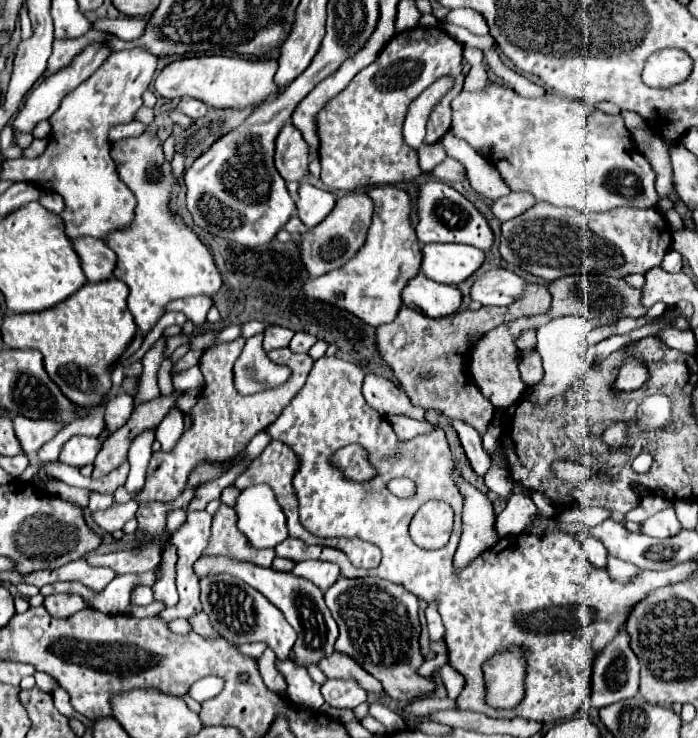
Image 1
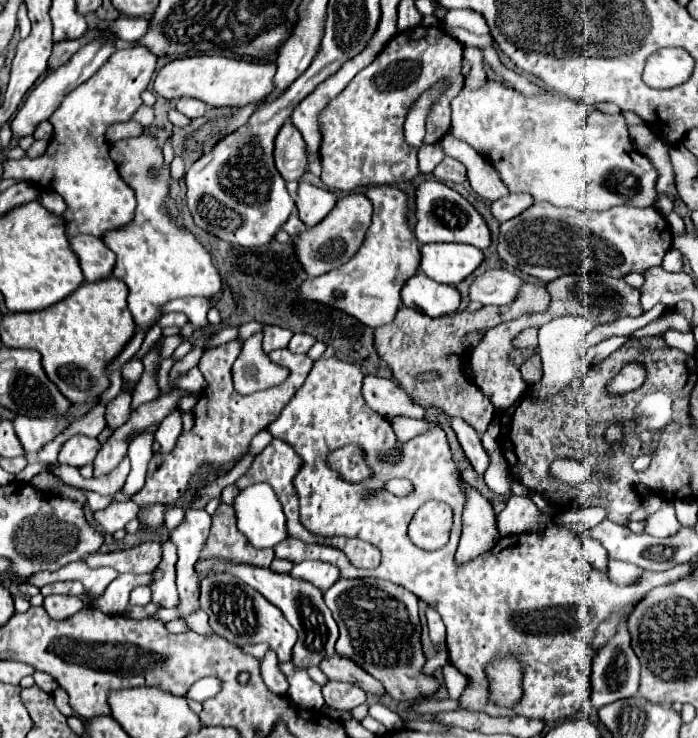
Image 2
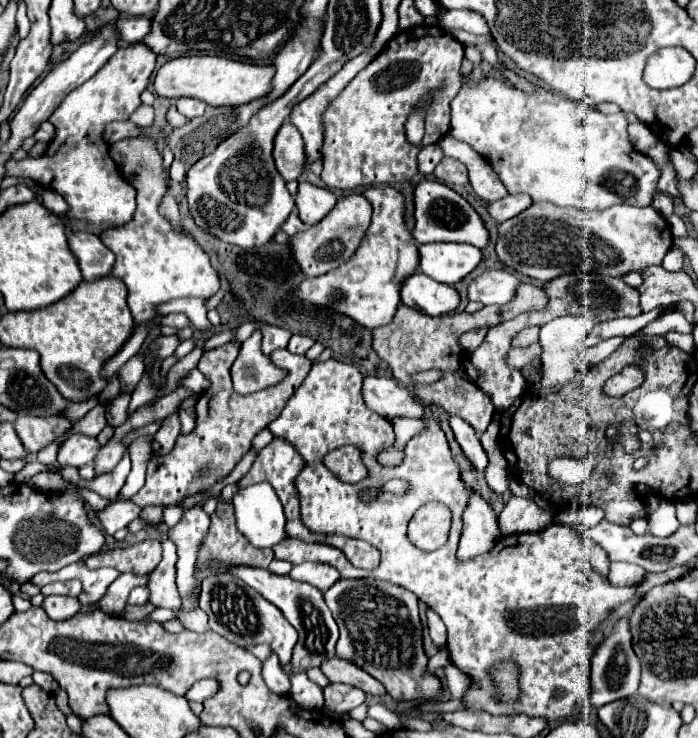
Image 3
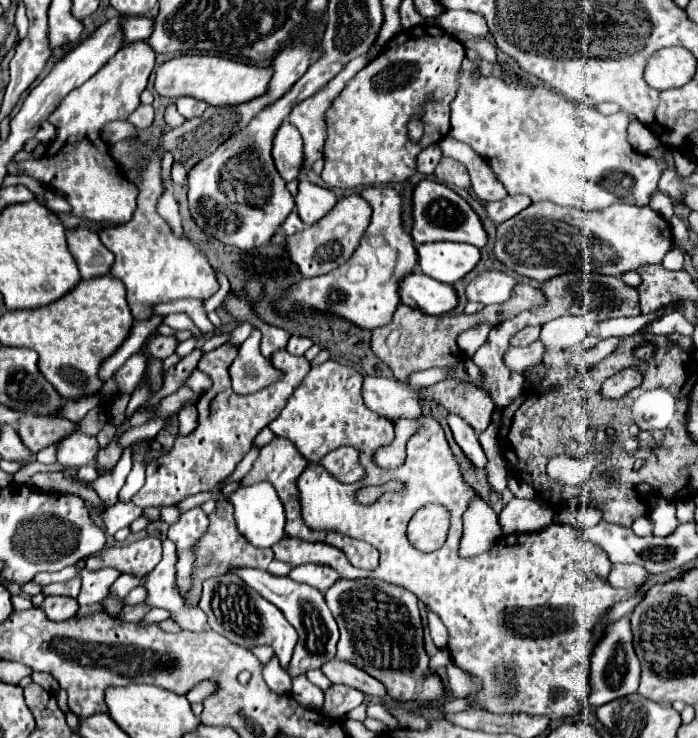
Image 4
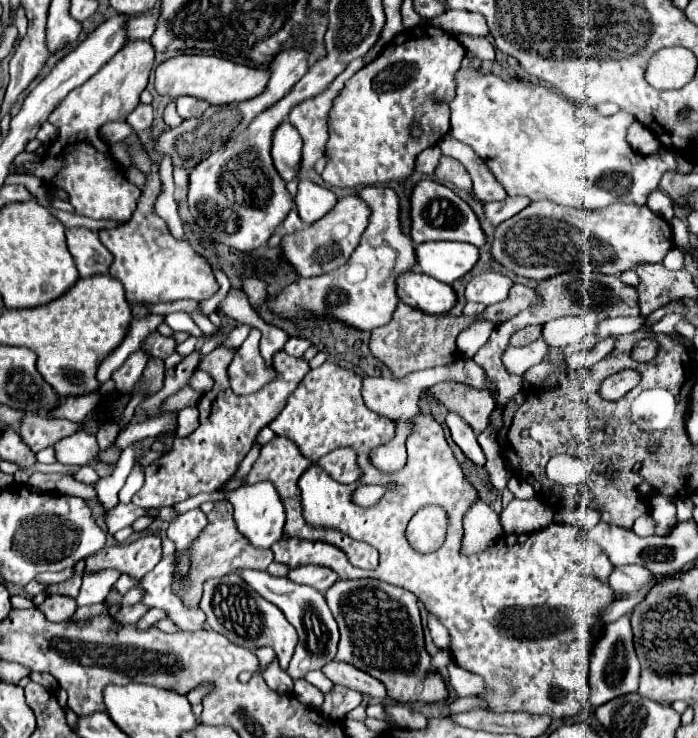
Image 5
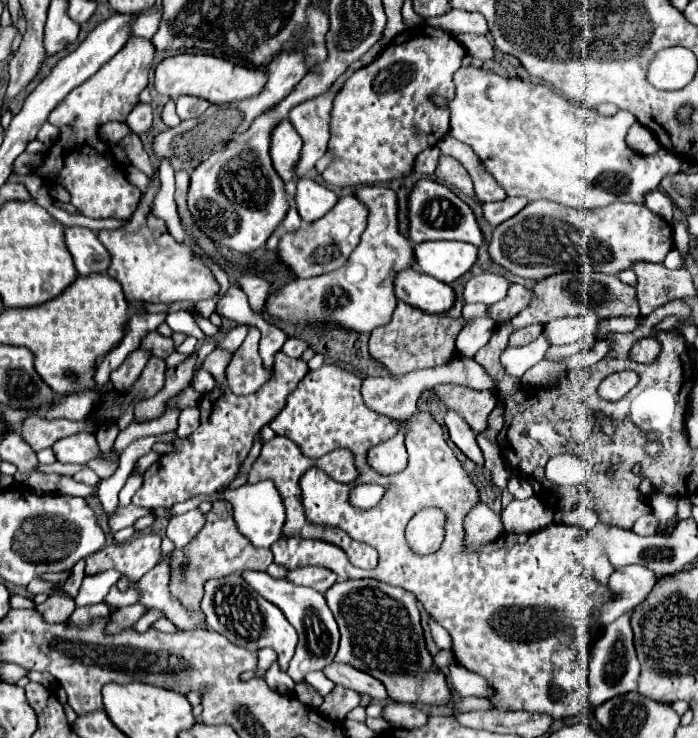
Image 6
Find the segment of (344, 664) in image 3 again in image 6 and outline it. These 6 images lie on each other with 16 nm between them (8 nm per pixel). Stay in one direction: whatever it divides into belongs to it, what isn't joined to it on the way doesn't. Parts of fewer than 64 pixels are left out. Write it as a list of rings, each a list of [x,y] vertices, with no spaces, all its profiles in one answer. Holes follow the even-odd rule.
[[[330,662],[322,672],[324,672],[334,684],[352,688],[352,690],[356,690],[356,692],[360,692],[360,694],[378,698],[378,700],[382,700],[382,702],[388,698],[386,688],[384,688],[384,684],[382,684],[380,680],[372,678],[370,674],[366,674],[366,672],[362,672],[362,670],[352,668],[350,664]]]

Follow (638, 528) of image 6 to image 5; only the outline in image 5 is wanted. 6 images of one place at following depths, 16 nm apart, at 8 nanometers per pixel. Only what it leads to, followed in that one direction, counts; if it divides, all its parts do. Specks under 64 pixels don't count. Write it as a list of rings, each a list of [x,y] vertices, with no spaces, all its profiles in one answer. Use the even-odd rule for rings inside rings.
[[[651,514],[639,517],[633,524],[632,530],[639,536],[654,534],[654,519]]]

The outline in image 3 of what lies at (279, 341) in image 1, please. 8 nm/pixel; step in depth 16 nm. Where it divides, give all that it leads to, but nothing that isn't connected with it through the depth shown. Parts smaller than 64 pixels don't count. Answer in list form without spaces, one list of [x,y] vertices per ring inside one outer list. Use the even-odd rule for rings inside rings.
[[[262,324],[262,334],[261,348],[266,356],[270,352],[278,350],[278,348],[286,348],[288,346],[288,340],[292,338],[292,334],[288,330],[282,330],[278,326],[266,326],[266,324]]]

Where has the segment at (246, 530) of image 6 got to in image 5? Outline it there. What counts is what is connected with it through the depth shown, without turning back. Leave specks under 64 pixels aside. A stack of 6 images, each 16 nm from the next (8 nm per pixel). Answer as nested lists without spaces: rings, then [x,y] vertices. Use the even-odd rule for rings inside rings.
[[[258,482],[252,486],[240,486],[234,492],[224,493],[216,491],[211,494],[200,493],[188,498],[187,500],[177,503],[173,506],[178,514],[183,514],[189,510],[199,507],[206,501],[228,500],[234,506],[234,520],[238,524],[238,530],[256,546],[256,548],[270,548],[274,542],[278,542],[284,532],[284,506],[282,500],[276,492],[276,488],[270,482]]]

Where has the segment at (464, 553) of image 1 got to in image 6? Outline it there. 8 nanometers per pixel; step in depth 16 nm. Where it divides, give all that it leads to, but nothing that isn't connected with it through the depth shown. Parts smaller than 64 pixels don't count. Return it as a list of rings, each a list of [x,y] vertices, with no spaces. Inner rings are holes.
[[[478,502],[464,518],[466,552],[476,552],[488,542],[494,542],[504,528],[500,528],[500,516],[494,514],[484,502]]]

